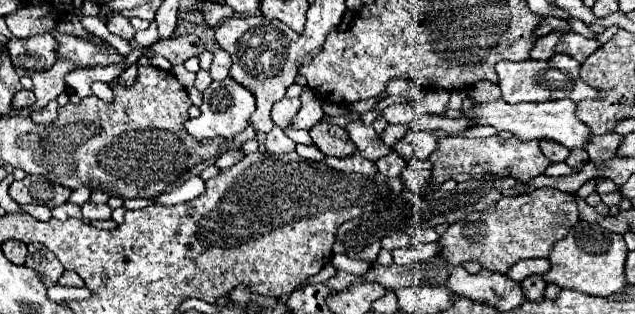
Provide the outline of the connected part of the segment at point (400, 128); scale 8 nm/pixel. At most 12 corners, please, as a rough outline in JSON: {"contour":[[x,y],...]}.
{"contour":[[388,125],[380,137],[392,147],[408,133],[408,125]]}

